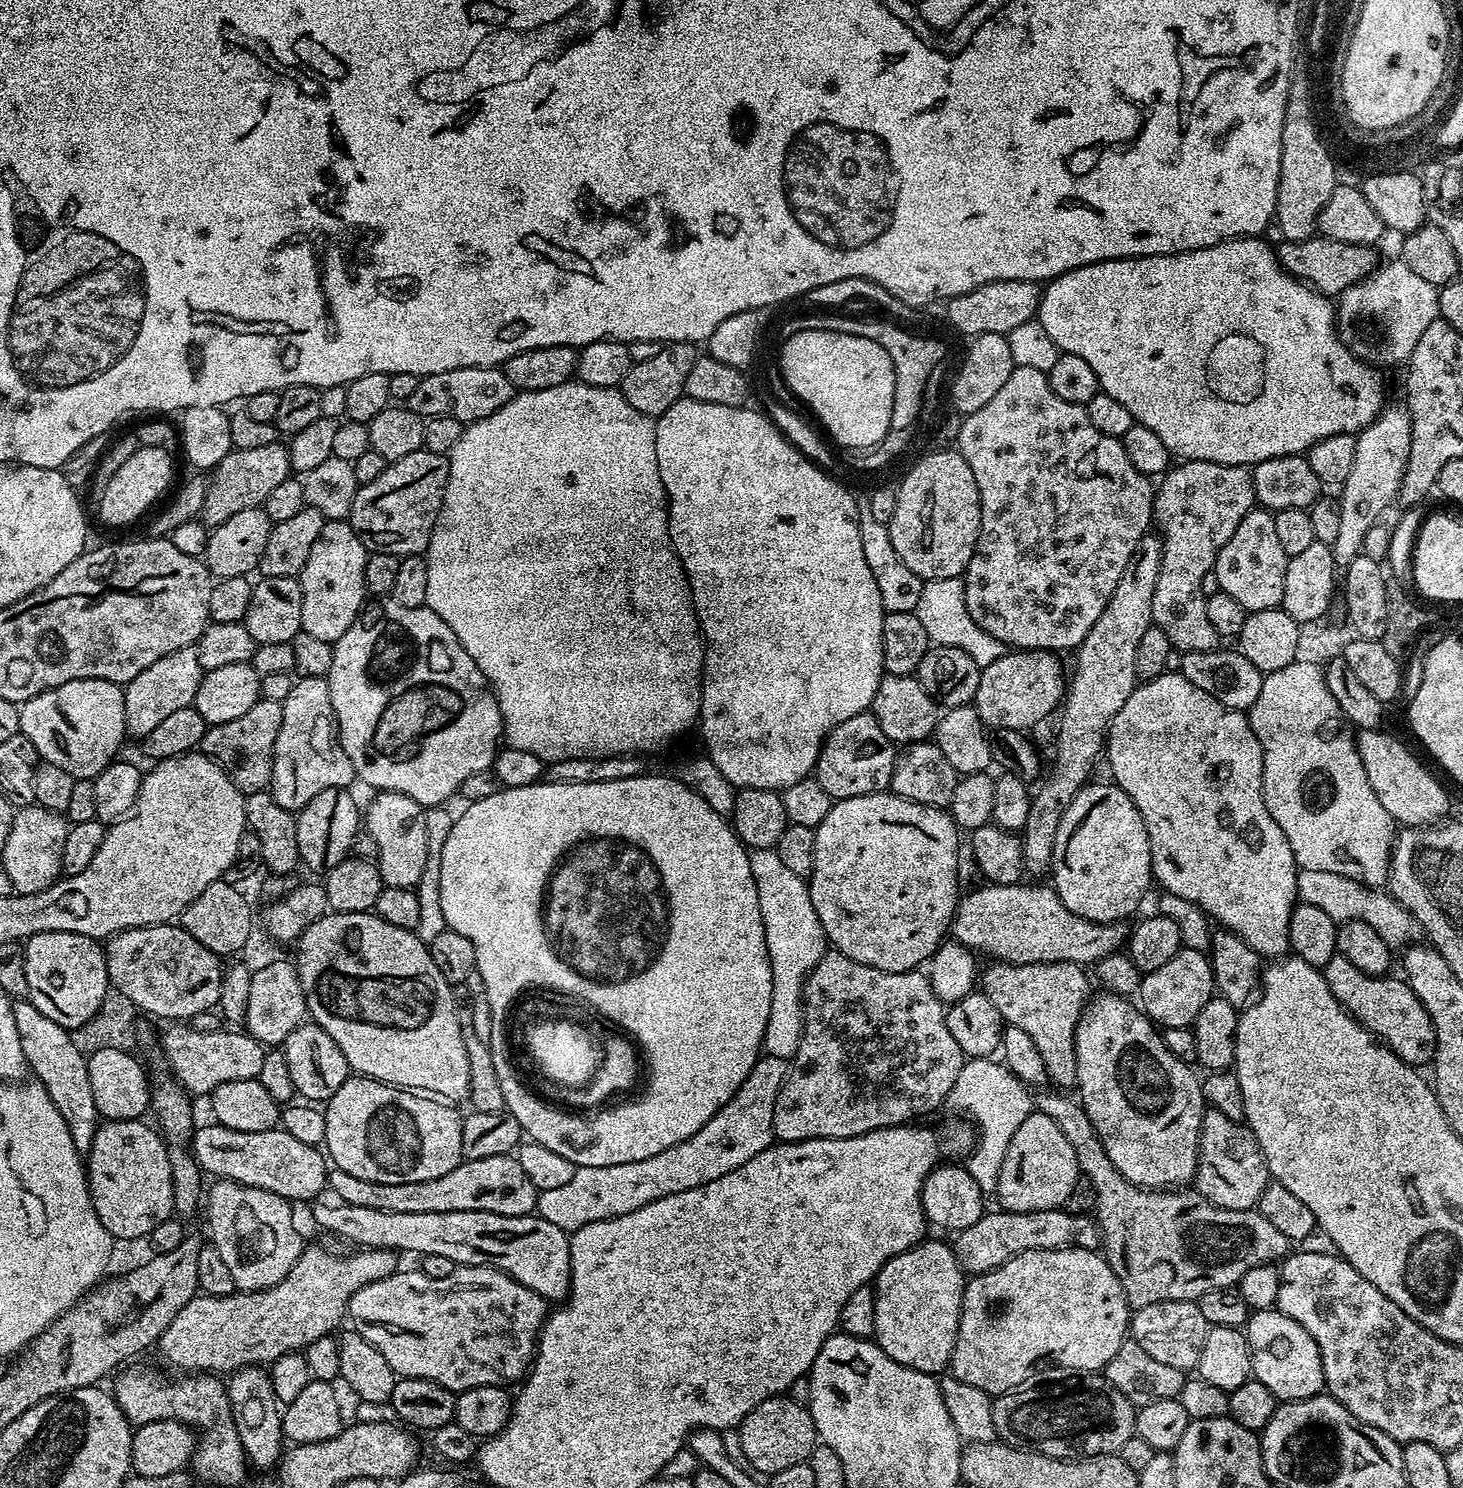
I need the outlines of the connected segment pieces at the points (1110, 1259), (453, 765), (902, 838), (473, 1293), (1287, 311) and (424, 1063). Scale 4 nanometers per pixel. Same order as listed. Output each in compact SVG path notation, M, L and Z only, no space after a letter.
M1040 1090L1034 1096L1035 1111L1046 1114L1050 1118L1054 1118L1054 1122L1058 1122L1058 1130L1062 1130L1062 1134L1066 1134L1070 1146L1074 1146L1074 1154L1078 1158L1078 1166L1080 1167L1083 1179L1092 1183L1092 1188L1096 1191L1096 1212L1094 1211L1094 1219L1100 1226L1100 1239L1102 1241L1102 1255L1107 1260L1108 1265L1114 1270L1114 1274L1118 1278L1118 1282L1122 1282L1122 1290L1128 1299L1129 1309L1135 1310L1142 1306L1154 1306L1154 1302L1170 1302L1171 1300L1191 1300L1196 1302L1200 1296L1219 1288L1231 1288L1239 1285L1241 1278L1247 1274L1252 1268L1262 1268L1265 1266L1275 1265L1277 1262L1283 1261L1284 1257L1289 1255L1290 1241L1286 1238L1286 1234L1282 1234L1282 1230L1277 1230L1271 1222L1266 1222L1266 1218L1262 1218L1262 1214L1258 1210L1226 1210L1214 1206L1209 1200L1200 1195L1195 1190L1149 1190L1147 1188L1139 1188L1134 1186L1126 1178L1122 1176L1120 1171L1114 1166L1114 1162L1110 1162L1110 1158L1106 1154L1106 1150L1102 1146L1102 1142L1098 1138L1098 1134L1094 1130L1094 1126L1090 1122L1090 1118L1085 1114L1084 1108L1080 1105L1079 1099L1070 1097L1060 1090Z
M380 598L372 603L361 611L359 618L350 626L350 630L346 630L346 634L342 634L342 638L338 638L332 645L334 662L330 662L326 679L330 702L334 706L336 722L340 726L340 741L354 766L359 783L369 784L372 790L406 794L414 798L414 802L418 802L424 810L447 805L449 803L447 800L459 793L462 782L466 782L470 774L487 772L491 769L504 734L502 710L498 706L496 695L492 693L491 684L482 674L482 670L474 666L474 658L470 658L470 654L462 650L462 642L458 642L454 630L450 630L450 626L446 626L446 622L442 622L442 618L434 614L434 610L426 606L423 608L398 606L398 602L390 598Z
M891 790L872 792L868 796L851 796L833 803L830 814L822 818L816 827L814 838L814 870L808 880L810 902L814 902L814 910L818 910L818 922L822 922L822 930L828 936L828 943L835 951L846 954L846 958L854 958L854 962L862 962L866 966L874 966L887 972L910 972L921 967L932 959L936 949L949 935L952 920L956 917L956 906L960 902L960 836L961 829L952 821L951 811L919 804L897 796Z
M465 1264L458 1266L447 1278L426 1278L419 1270L397 1270L354 1293L346 1316L349 1321L352 1319L354 1331L362 1334L362 1338L390 1362L397 1377L438 1382L438 1386L459 1394L478 1386L512 1386L512 1383L523 1381L535 1357L540 1330L549 1312L549 1305L541 1296L505 1272Z
M1240 236L1237 240L1223 240L1209 248L1202 250L1190 250L1189 252L1180 252L1177 256L1134 256L1130 260L1103 260L1097 264L1087 264L1081 268L1070 270L1066 274L1056 277L1054 280L1049 280L1043 285L1040 293L1040 311L1038 319L1041 326L1046 329L1046 334L1050 334L1050 338L1054 338L1054 342L1060 348L1061 353L1069 352L1070 354L1078 354L1078 358L1083 358L1090 365L1090 370L1094 370L1094 374L1100 383L1100 391L1110 394L1110 398L1115 398L1118 402L1122 402L1122 406L1126 406L1126 410L1130 410L1133 421L1135 423L1146 426L1149 430L1154 430L1154 434L1158 434L1158 438L1162 438L1162 443L1166 445L1166 450L1170 450L1173 457L1179 458L1181 461L1186 460L1205 460L1206 462L1218 462L1219 464L1229 464L1230 466L1255 466L1266 462L1270 458L1282 458L1283 456L1299 456L1307 453L1308 449L1313 448L1318 442L1322 442L1322 438L1330 438L1337 436L1343 432L1351 432L1358 434L1369 424L1375 420L1380 409L1385 407L1386 399L1384 400L1384 388L1380 385L1380 380L1377 369L1373 365L1365 364L1363 360L1359 360L1355 353L1351 352L1348 347L1340 340L1336 325L1336 309L1333 301L1324 293L1316 291L1311 284L1298 280L1285 272L1281 266L1280 260L1276 256L1276 249L1270 243L1267 244L1264 238L1254 236Z
M329 911L327 916L318 918L318 922L314 922L301 934L299 940L295 941L294 948L296 948L296 956L294 955L296 973L302 982L311 1023L326 1030L326 1034L334 1038L338 1050L342 1050L349 1069L353 1073L368 1076L371 1080L381 1080L383 1084L395 1084L398 1088L419 1090L421 1093L431 1094L433 1097L443 1098L448 1102L463 1101L467 1097L470 1090L470 1061L466 1058L466 1042L462 1042L462 1030L458 1026L458 1003L456 1004L455 998L452 997L454 988L453 985L448 984L438 966L435 965L434 958L429 952L429 945L421 942L415 932L407 932L398 926L390 926L390 922L377 916L375 911Z

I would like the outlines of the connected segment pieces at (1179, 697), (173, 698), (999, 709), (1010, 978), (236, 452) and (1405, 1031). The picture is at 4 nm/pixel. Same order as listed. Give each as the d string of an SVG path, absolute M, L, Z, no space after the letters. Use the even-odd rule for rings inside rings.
M1166 670L1161 676L1155 676L1153 680L1145 680L1137 683L1136 688L1130 694L1130 698L1126 698L1126 706L1122 706L1122 710L1118 710L1118 714L1114 714L1106 737L1106 760L1107 756L1108 764L1112 767L1111 779L1119 788L1126 790L1126 794L1130 794L1134 806L1138 806L1138 814L1142 814L1142 818L1146 822L1146 834L1150 838L1150 854L1152 855L1152 875L1155 883L1157 885L1161 884L1164 887L1163 891L1167 895L1186 898L1190 902L1197 904L1221 929L1238 934L1238 938L1242 938L1242 942L1246 942L1246 946L1254 949L1261 958L1283 957L1289 951L1290 914L1298 903L1296 894L1296 873L1298 869L1296 859L1294 858L1294 850L1290 850L1290 842L1286 842L1286 834L1282 834L1282 826L1278 826L1278 822L1274 822L1274 818L1270 818L1270 810L1266 810L1266 802L1264 801L1264 751L1258 742L1258 738L1252 733L1252 725L1248 723L1247 715L1239 708L1231 708L1222 702L1218 702L1218 698L1214 698L1214 694L1206 694L1206 690L1198 690L1198 686L1194 686L1194 682L1187 680L1178 670Z
M195 647L174 650L174 654L166 654L166 658L158 658L154 666L142 670L142 674L138 674L138 678L134 678L124 688L127 735L146 737L150 730L159 726L169 714L193 707L204 673L204 667L198 662Z
M1008 650L1002 658L981 668L974 707L989 729L1029 730L1061 707L1066 696L1066 672L1055 652Z
M992 962L989 965L982 972L982 990L986 998L990 998L994 1006L998 1006L998 1014L1002 1014L1005 1025L1018 1026L1018 1030L1034 1038L1034 1046L1038 1046L1038 1054L1042 1054L1042 1062L1046 1062L1051 1083L1060 1090L1075 1089L1076 1027L1090 999L1088 976L1084 973L1087 971L1081 965L1070 962Z
M277 442L249 450L232 449L211 471L206 498L203 499L201 521L213 528L241 510L261 507L267 495L279 483L289 479L291 472L288 449L283 443Z
M1339 954L1332 956L1330 962L1326 962L1326 966L1322 971L1326 982L1330 986L1330 994L1334 994L1334 998L1338 998L1340 1005L1361 1026L1369 1028L1372 1035L1381 1044L1386 1045L1394 1054L1398 1054L1398 1058L1402 1058L1407 1064L1421 1066L1420 1064L1427 1065L1431 1061L1433 1054L1436 1052L1434 1022L1430 1022L1430 1014L1426 1014L1426 1006L1422 1006L1422 1002L1414 994L1414 990L1410 990L1407 980L1403 978L1395 980L1392 974L1367 976L1362 970L1358 970L1358 966L1354 966L1354 962L1350 962Z

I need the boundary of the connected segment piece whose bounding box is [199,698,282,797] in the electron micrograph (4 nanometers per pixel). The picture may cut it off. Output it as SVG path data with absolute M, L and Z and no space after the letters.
M262 698L239 718L211 725L205 731L199 751L223 768L234 786L238 786L238 790L249 797L265 791L272 783L272 755L278 730L282 730L282 704Z

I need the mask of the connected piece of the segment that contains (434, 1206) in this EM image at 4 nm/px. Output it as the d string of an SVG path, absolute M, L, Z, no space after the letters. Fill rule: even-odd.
M511 1153L461 1161L449 1174L428 1182L366 1182L352 1174L334 1170L329 1173L328 1188L341 1203L386 1210L388 1213L414 1214L482 1210L486 1213L504 1214L506 1217L527 1216L535 1211L539 1196L536 1187L527 1177L526 1170L522 1169L519 1157Z

